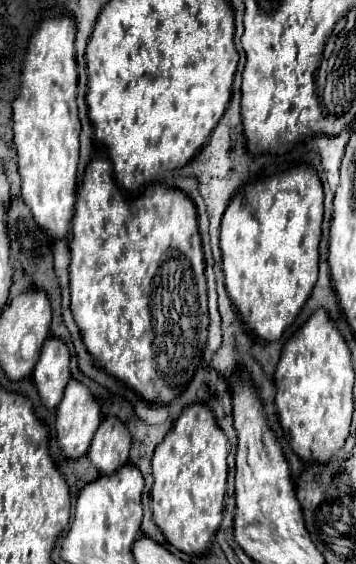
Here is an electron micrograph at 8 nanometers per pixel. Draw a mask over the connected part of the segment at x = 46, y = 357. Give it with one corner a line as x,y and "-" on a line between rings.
46,339
32,379
38,387
42,403
48,409
54,409
62,401
64,387
70,381
70,351
62,339

